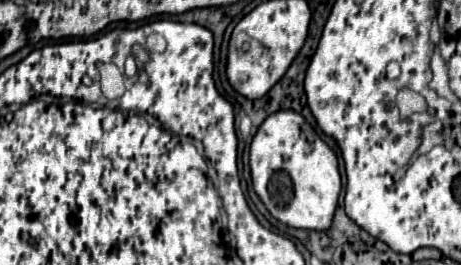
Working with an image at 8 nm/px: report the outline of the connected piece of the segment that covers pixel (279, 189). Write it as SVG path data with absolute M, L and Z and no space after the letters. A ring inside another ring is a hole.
M279 110L267 116L253 136L249 166L257 196L279 222L305 230L327 230L331 226L341 192L339 162L301 114Z

